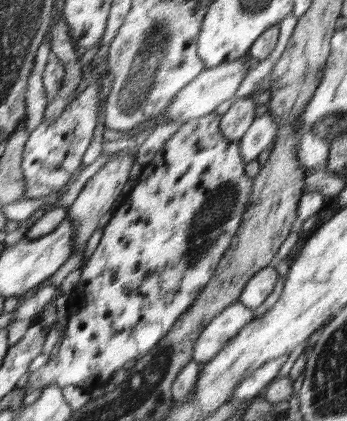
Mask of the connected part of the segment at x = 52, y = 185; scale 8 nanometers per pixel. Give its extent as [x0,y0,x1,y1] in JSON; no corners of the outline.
[21,80,100,200]

